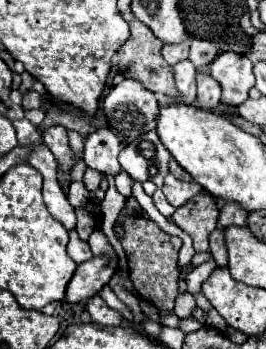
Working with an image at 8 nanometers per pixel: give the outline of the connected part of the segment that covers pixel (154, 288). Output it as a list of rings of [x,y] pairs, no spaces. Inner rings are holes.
[[[128,217],[124,221],[124,237],[122,249],[128,257],[128,269],[132,277],[134,291],[148,303],[156,305],[158,309],[172,311],[174,299],[178,295],[178,251],[182,241],[178,237],[166,235],[156,223],[146,217]]]

